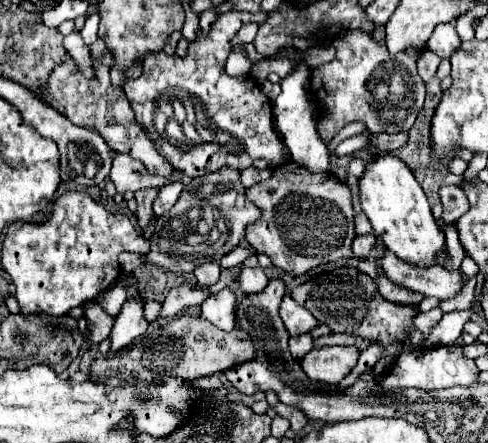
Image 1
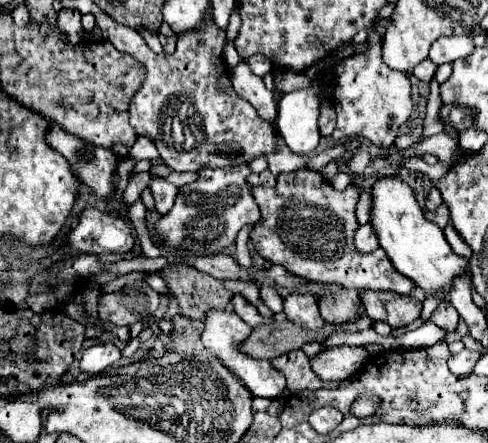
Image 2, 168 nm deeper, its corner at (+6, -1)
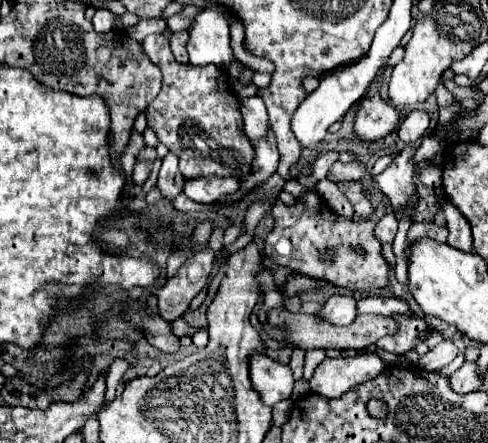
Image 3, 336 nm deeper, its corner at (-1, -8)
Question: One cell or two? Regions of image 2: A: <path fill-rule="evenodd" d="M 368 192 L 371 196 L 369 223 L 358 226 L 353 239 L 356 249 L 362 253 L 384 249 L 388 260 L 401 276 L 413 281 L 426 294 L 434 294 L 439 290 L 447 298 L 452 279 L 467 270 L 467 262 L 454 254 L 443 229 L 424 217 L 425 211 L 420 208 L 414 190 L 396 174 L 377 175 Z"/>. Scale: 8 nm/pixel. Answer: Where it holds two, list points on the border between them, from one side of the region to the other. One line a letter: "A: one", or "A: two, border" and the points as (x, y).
A: two, border (369, 221), (375, 234), (380, 247)

